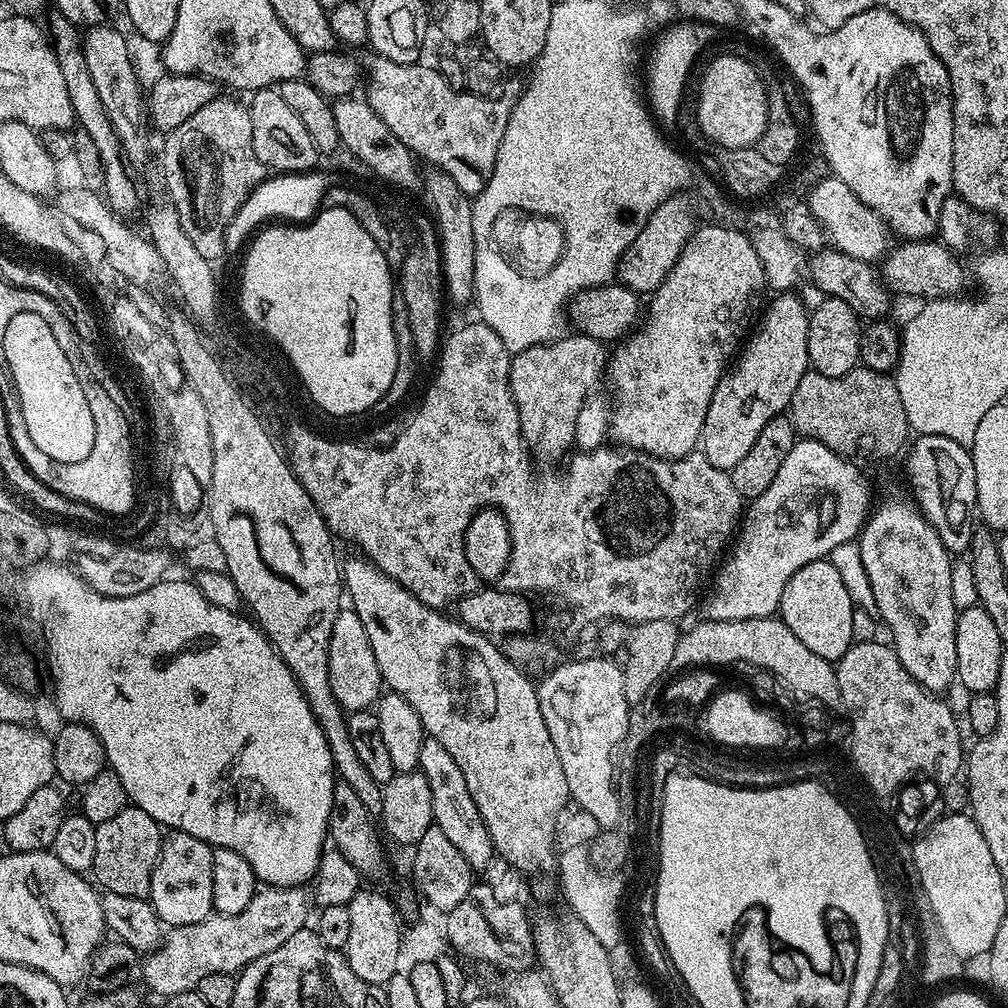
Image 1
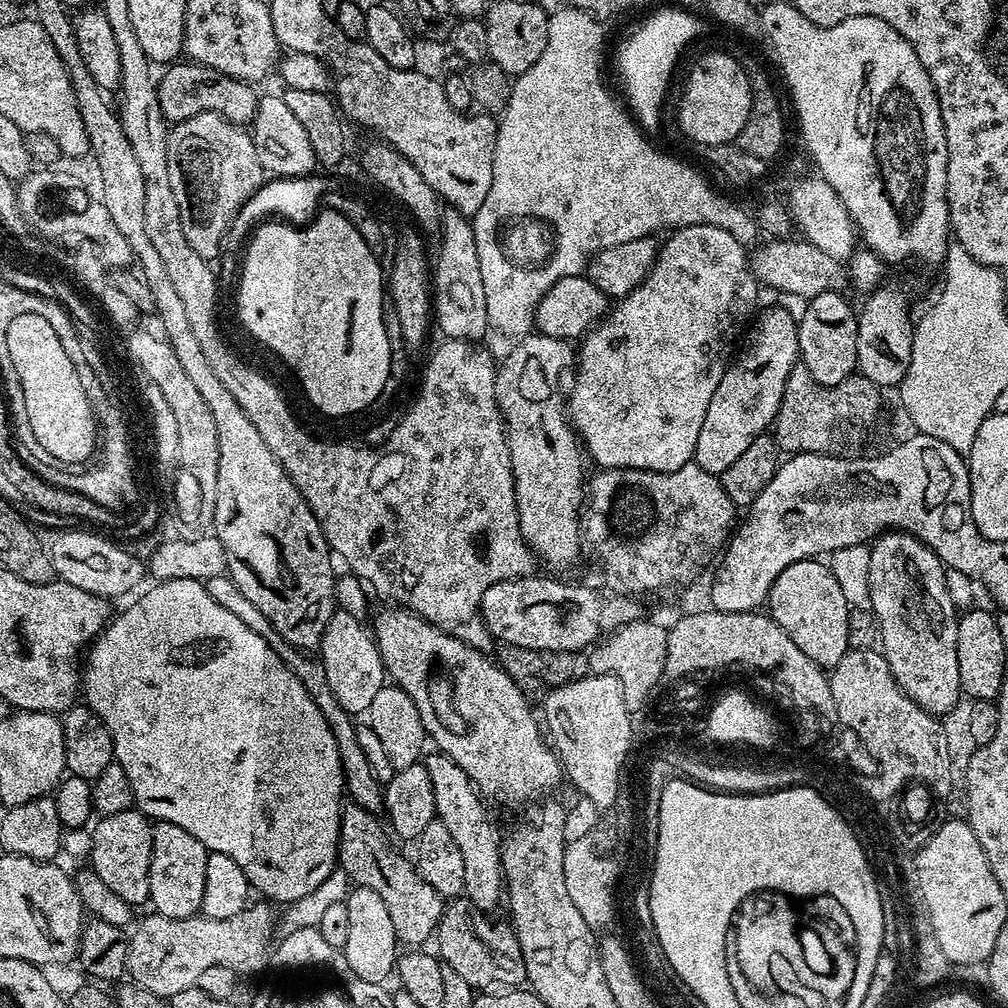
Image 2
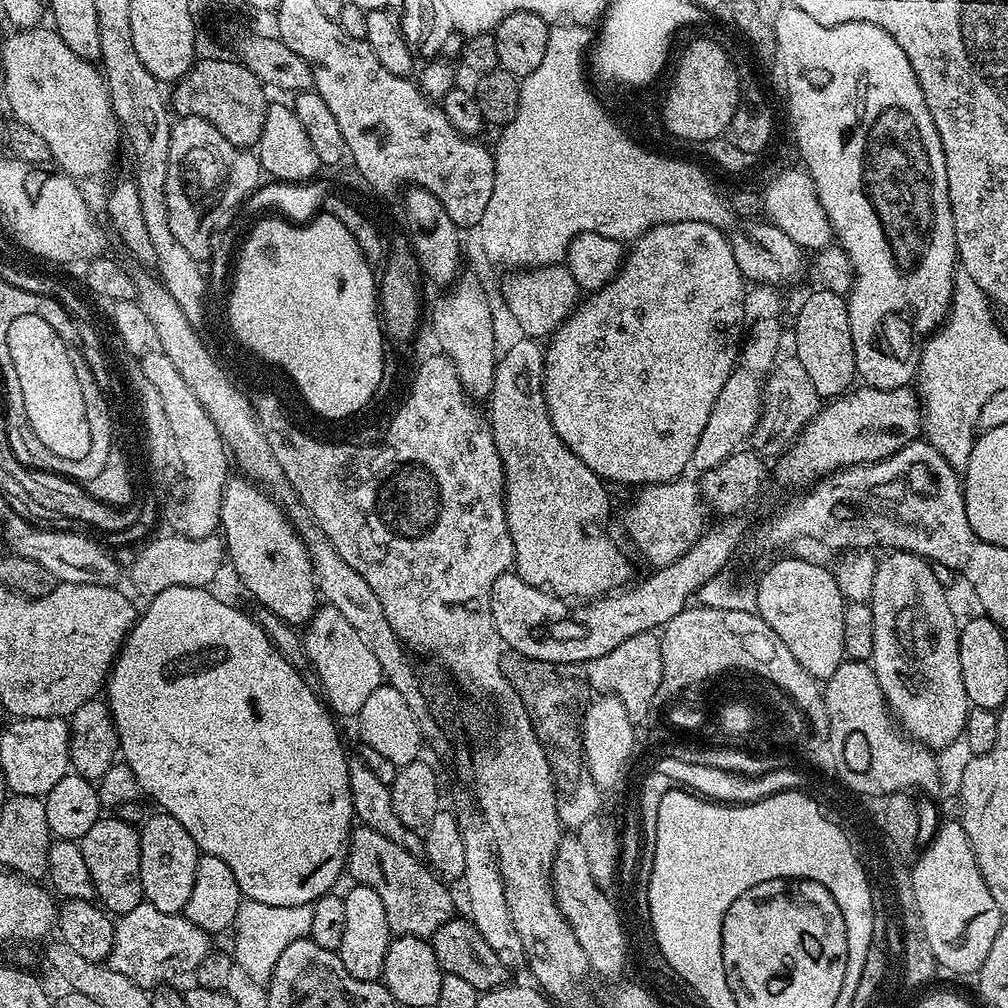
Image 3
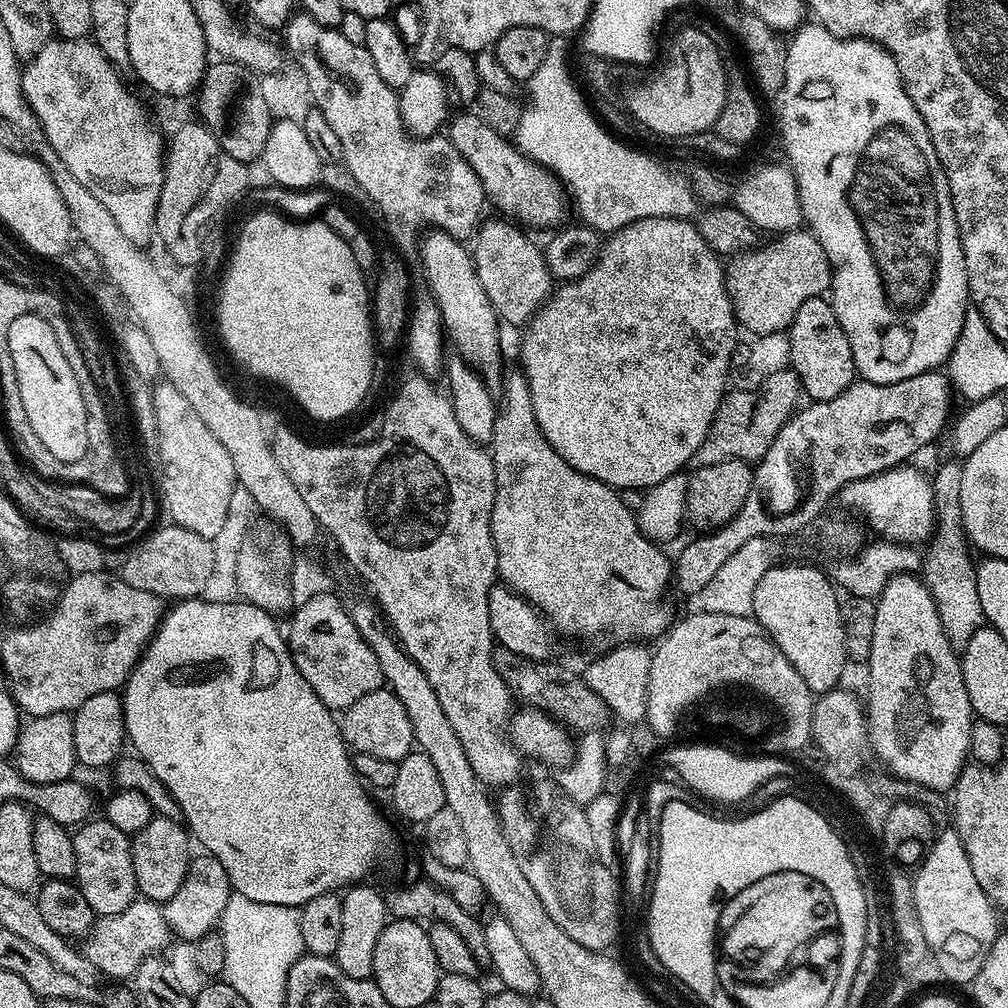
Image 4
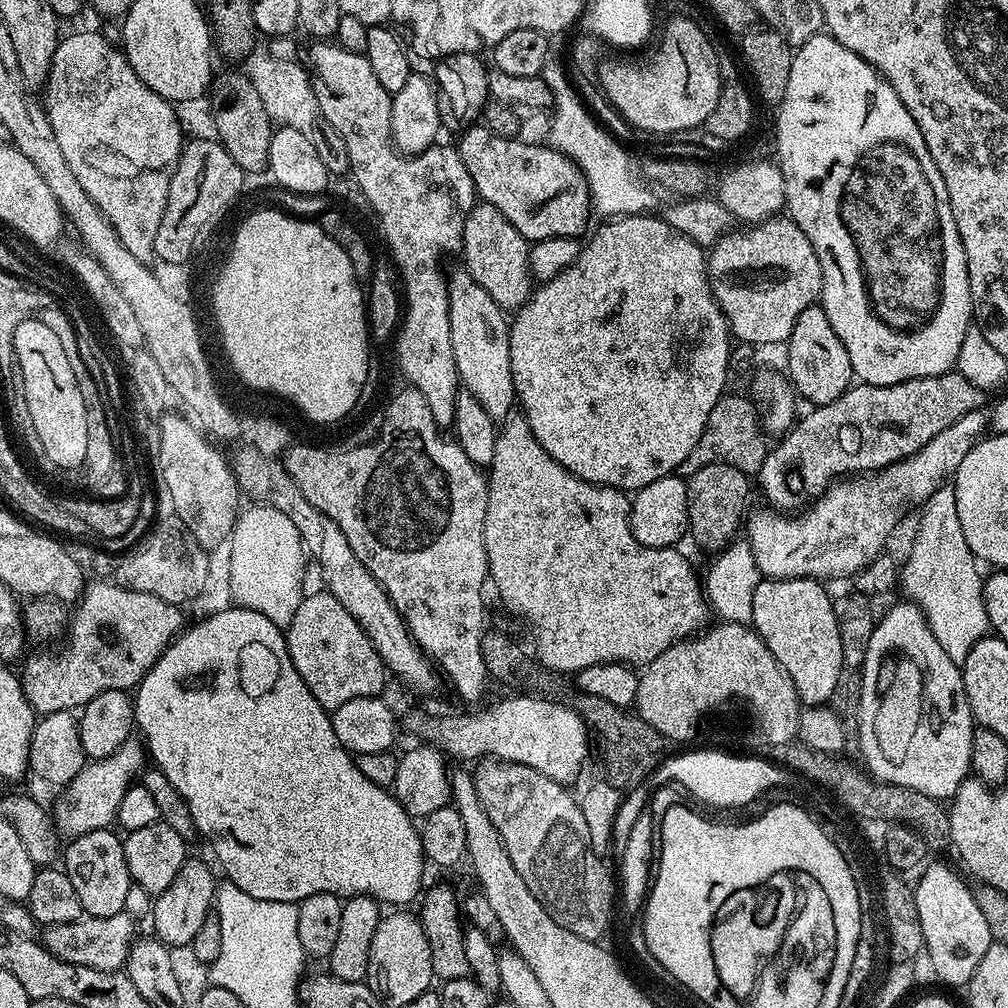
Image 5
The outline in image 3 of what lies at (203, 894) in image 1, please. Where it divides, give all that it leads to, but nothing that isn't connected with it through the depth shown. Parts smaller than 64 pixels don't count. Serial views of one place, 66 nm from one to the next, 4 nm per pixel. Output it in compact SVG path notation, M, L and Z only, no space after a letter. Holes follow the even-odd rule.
M163 810L155 814L157 816L152 816L145 824L139 825L142 890L147 903L162 910L162 914L175 916L183 913L188 907L202 853L200 847L194 842L194 838L190 838L186 826L178 822L178 818L174 818L169 812Z

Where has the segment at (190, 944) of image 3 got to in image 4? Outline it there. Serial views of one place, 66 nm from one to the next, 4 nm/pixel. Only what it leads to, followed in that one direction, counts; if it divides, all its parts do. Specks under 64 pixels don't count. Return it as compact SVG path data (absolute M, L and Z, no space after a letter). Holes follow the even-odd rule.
M138 898L122 914L102 916L97 919L93 929L88 933L82 944L83 955L94 962L101 977L113 976L113 981L124 982L127 978L135 977L140 964L150 956L163 953L164 947L170 941L168 923L164 917L161 905L153 900Z

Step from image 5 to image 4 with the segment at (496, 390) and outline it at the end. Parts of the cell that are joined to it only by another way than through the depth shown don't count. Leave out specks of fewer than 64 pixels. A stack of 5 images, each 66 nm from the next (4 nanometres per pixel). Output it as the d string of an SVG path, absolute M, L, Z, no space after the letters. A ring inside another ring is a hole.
M433 227L420 240L420 260L424 263L424 278L428 282L432 298L436 301L440 318L444 322L447 337L456 343L459 355L480 373L489 386L499 385L500 328L501 321L476 273L473 253L459 244L457 237Z

